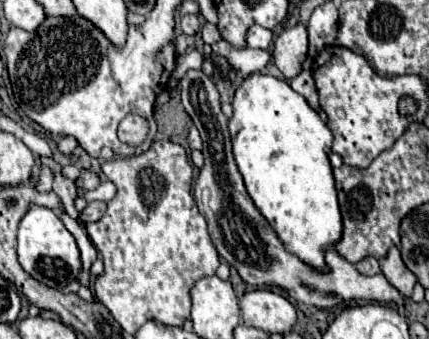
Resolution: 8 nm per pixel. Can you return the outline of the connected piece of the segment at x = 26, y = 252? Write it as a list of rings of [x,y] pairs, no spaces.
[[[31,206],[31,210],[27,210],[27,214],[21,218],[19,234],[17,234],[17,256],[19,256],[19,264],[27,274],[59,290],[65,288],[69,282],[77,280],[81,270],[79,248],[75,244],[75,238],[65,228],[61,218],[53,210],[43,206]]]

